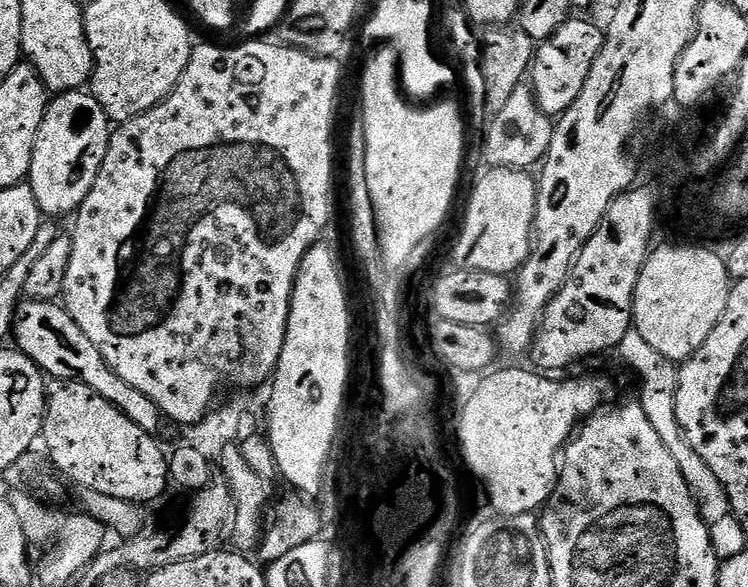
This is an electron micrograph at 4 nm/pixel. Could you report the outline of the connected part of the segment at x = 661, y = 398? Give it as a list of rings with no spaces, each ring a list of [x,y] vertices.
[[[635,330],[628,332],[626,338],[622,338],[618,355],[640,375],[641,388],[638,403],[642,406],[642,410],[646,410],[646,418],[650,418],[650,426],[654,426],[654,430],[658,434],[658,438],[662,438],[666,450],[670,450],[674,462],[678,462],[678,470],[682,470],[682,478],[686,478],[688,489],[692,491],[692,497],[696,500],[700,516],[709,526],[729,516],[730,505],[727,490],[722,486],[722,482],[718,482],[718,478],[714,478],[714,470],[710,470],[710,466],[706,466],[706,462],[702,462],[702,458],[698,458],[698,454],[692,449],[690,442],[686,442],[682,426],[678,426],[678,414],[676,413],[677,365],[662,354],[658,354],[658,350],[654,350],[654,346],[650,346],[650,342],[646,342],[646,338],[642,338],[642,334]]]

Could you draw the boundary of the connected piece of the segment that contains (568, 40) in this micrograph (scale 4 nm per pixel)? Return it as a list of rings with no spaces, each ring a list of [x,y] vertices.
[[[571,18],[554,30],[552,36],[539,41],[536,46],[536,57],[532,59],[530,83],[536,101],[548,116],[558,118],[570,106],[578,94],[582,94],[582,86],[586,86],[586,78],[590,78],[590,69],[594,67],[594,58],[604,45],[606,32],[592,20]]]

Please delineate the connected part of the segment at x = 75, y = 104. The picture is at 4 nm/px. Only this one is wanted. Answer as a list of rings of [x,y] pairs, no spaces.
[[[91,91],[61,92],[49,99],[42,126],[38,126],[34,158],[26,181],[45,217],[56,218],[52,216],[64,216],[67,212],[69,215],[79,208],[86,194],[90,194],[98,170],[102,170],[113,131],[106,110],[102,110]]]

